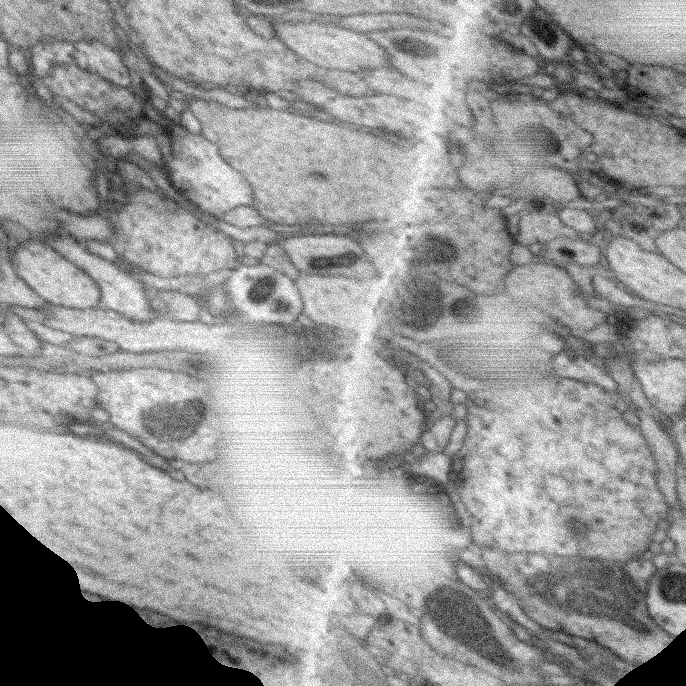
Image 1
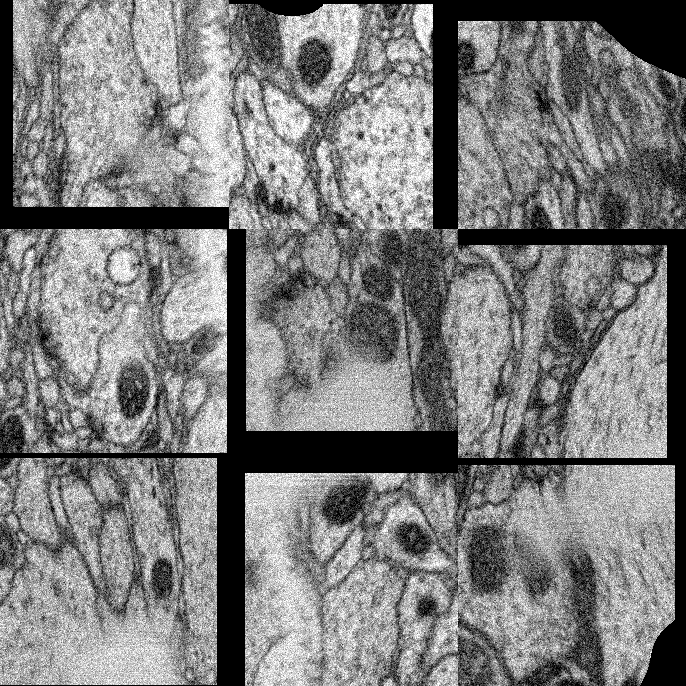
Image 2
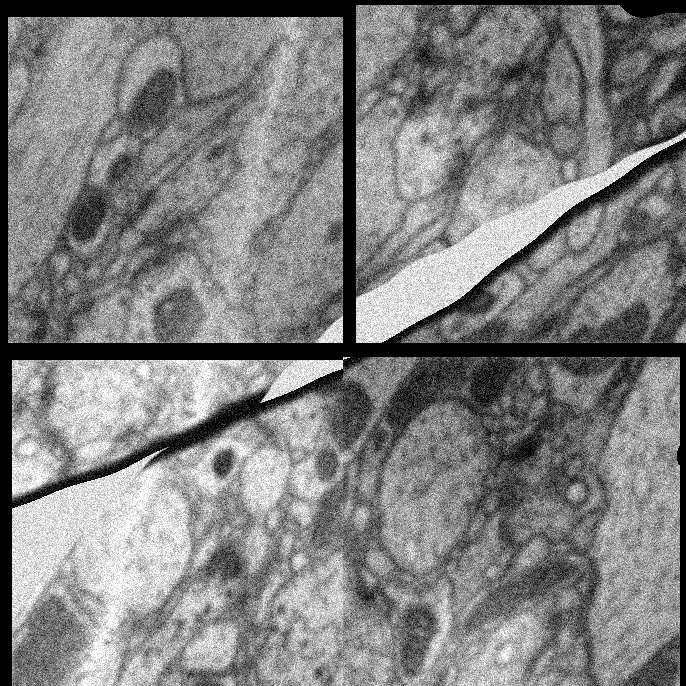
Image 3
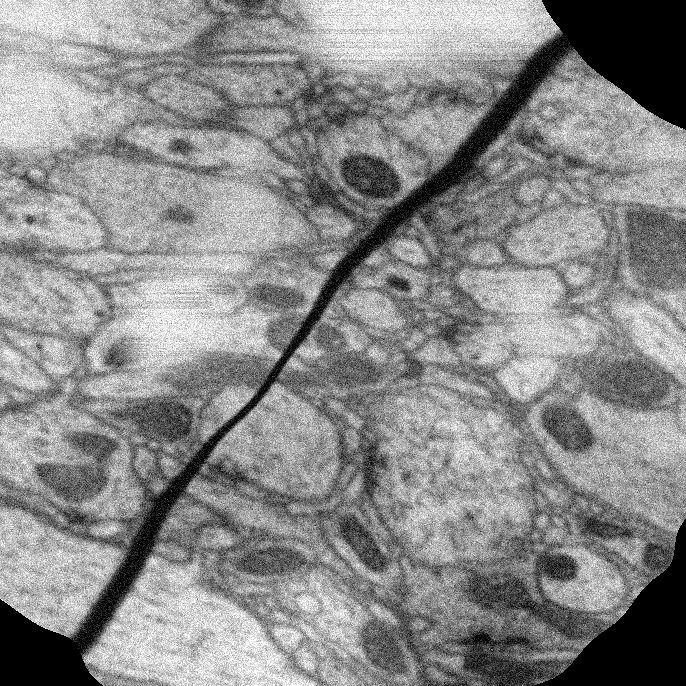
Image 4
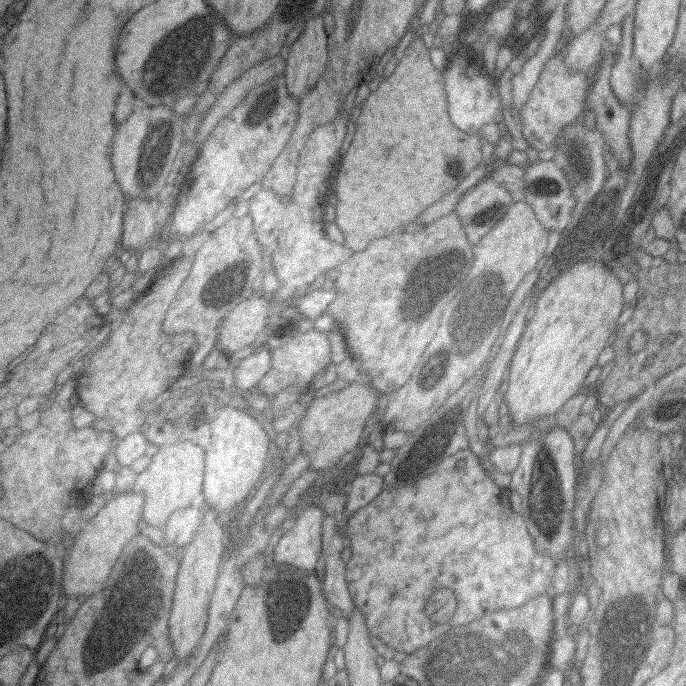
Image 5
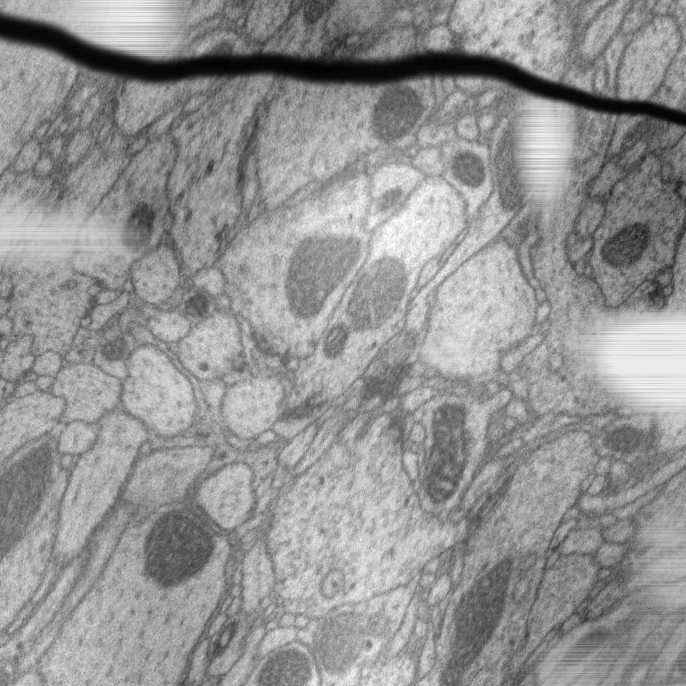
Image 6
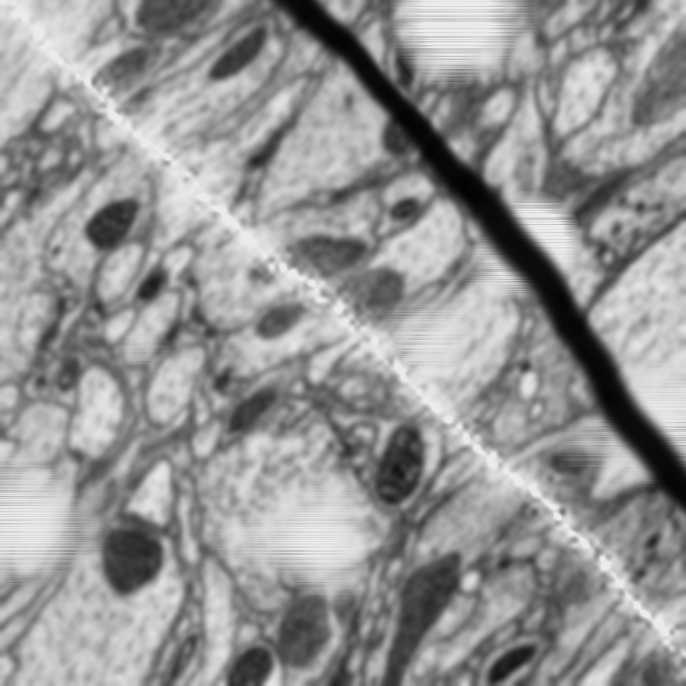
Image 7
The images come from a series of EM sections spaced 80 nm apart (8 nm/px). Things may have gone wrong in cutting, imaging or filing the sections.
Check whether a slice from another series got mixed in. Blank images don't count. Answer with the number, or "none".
none

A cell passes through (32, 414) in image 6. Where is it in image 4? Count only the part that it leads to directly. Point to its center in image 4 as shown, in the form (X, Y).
(668, 187)

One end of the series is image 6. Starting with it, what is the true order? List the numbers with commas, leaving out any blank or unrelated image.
6, 7, 5, 1, 3, 4, 2

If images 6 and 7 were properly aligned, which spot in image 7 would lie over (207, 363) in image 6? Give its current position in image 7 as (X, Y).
(138, 352)

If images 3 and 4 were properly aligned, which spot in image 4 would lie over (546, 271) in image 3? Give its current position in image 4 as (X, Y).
(75, 372)

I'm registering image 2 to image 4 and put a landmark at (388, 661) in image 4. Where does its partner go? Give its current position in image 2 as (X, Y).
(622, 195)

